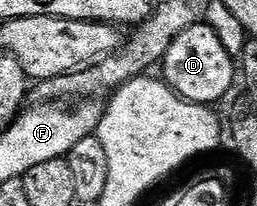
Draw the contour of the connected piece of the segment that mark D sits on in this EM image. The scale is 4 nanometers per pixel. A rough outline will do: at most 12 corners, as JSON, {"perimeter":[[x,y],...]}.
{"perimeter":[[212,26],[178,35],[160,76],[181,100],[229,94],[236,60]]}

